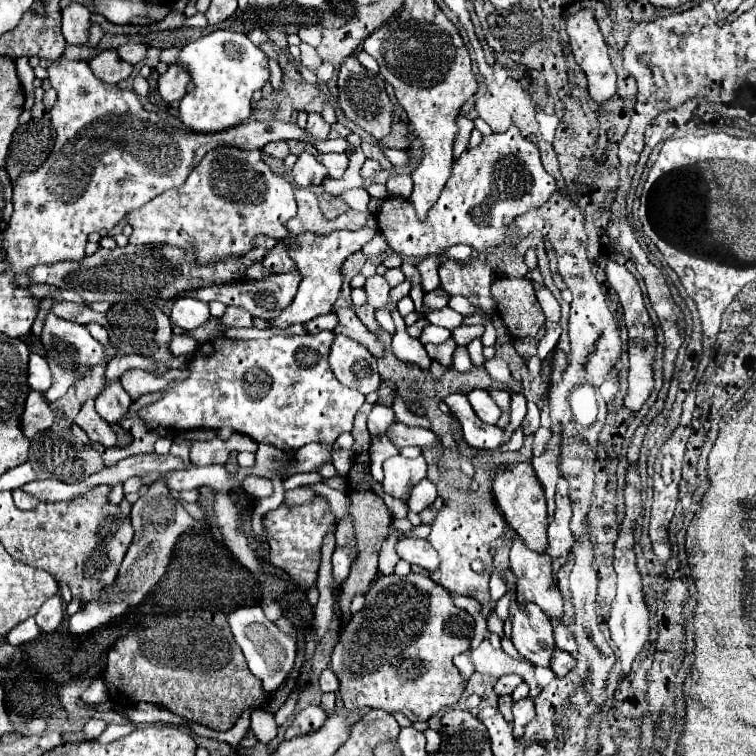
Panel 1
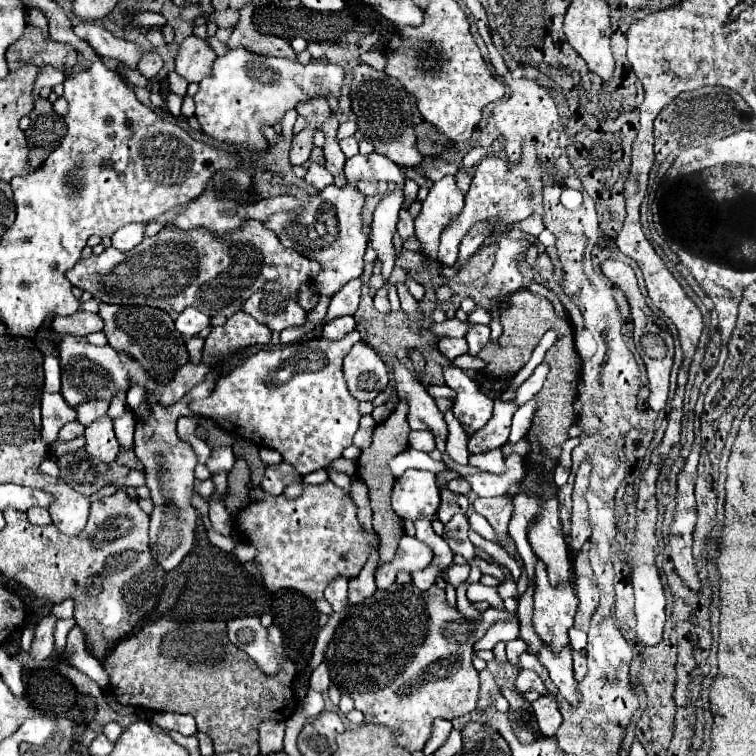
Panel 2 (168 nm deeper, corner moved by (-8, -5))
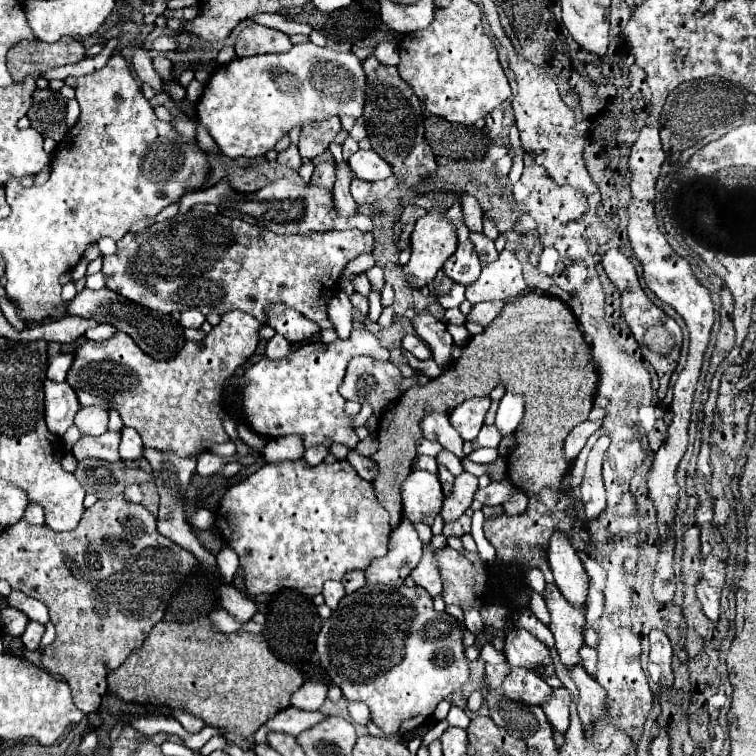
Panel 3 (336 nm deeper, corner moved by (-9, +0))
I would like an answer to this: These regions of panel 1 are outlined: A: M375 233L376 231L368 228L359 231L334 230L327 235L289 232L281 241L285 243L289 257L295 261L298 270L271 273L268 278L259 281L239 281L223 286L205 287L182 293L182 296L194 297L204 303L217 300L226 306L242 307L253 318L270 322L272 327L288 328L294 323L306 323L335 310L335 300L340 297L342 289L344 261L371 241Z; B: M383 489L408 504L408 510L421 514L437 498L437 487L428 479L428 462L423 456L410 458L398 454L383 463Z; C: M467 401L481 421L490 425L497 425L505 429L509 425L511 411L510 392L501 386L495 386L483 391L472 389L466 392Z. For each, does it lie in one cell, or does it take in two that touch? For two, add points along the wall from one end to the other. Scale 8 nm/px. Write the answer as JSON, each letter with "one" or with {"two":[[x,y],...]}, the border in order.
{"A":{"two":[[299,270],[301,277],[294,297],[269,321]]},"B":{"two":[[427,478],[423,478],[409,492],[408,503]]},"C":{"two":[[486,391],[500,411],[496,424]]}}

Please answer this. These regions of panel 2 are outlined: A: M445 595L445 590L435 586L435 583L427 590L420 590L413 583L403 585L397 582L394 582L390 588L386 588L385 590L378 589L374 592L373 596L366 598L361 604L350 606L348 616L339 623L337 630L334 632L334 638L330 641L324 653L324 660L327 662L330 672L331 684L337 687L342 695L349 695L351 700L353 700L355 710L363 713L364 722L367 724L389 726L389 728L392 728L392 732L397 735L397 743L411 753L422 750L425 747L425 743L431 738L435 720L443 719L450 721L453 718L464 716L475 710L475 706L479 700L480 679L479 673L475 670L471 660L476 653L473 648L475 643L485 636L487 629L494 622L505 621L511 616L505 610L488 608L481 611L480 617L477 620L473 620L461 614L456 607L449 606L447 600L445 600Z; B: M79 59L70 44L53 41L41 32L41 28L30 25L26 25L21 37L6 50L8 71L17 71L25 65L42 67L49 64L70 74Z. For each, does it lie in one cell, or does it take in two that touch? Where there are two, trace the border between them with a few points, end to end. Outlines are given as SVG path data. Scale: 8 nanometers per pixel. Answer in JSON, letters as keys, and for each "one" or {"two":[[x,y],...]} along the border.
{"A":"one","B":"one"}

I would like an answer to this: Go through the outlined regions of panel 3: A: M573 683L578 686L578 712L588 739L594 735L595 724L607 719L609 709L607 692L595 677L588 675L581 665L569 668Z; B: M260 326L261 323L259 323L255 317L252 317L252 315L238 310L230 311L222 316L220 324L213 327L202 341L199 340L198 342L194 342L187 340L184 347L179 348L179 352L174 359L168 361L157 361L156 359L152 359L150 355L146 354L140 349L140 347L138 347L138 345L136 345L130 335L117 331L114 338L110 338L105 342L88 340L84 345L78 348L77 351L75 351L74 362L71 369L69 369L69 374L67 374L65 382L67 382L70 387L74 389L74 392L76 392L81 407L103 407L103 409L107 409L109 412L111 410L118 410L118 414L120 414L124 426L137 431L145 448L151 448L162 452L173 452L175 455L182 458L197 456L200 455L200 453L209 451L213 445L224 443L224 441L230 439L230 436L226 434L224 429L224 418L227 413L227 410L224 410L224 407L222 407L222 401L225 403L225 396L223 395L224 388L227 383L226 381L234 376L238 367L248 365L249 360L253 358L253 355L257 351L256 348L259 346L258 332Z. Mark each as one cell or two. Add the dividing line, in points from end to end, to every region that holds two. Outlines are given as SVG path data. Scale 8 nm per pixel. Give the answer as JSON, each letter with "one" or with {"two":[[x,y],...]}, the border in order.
{"A":"one","B":"one"}

